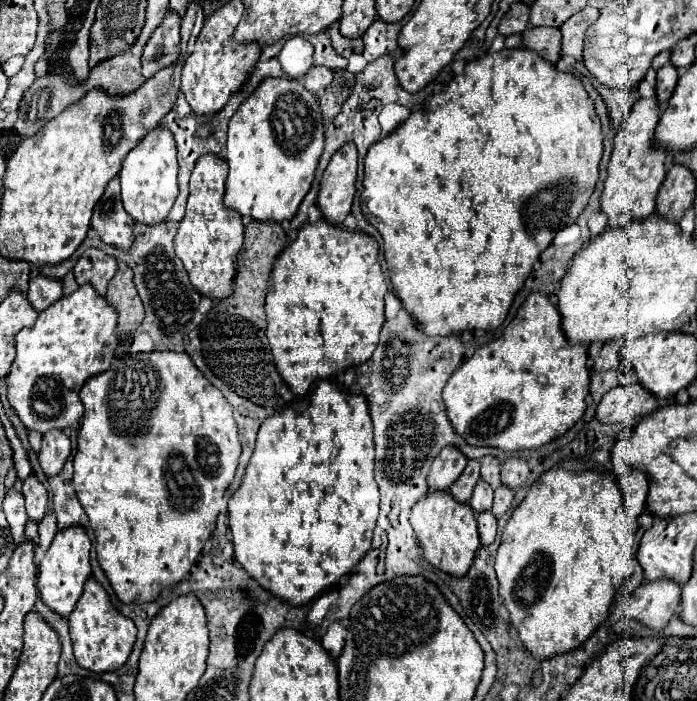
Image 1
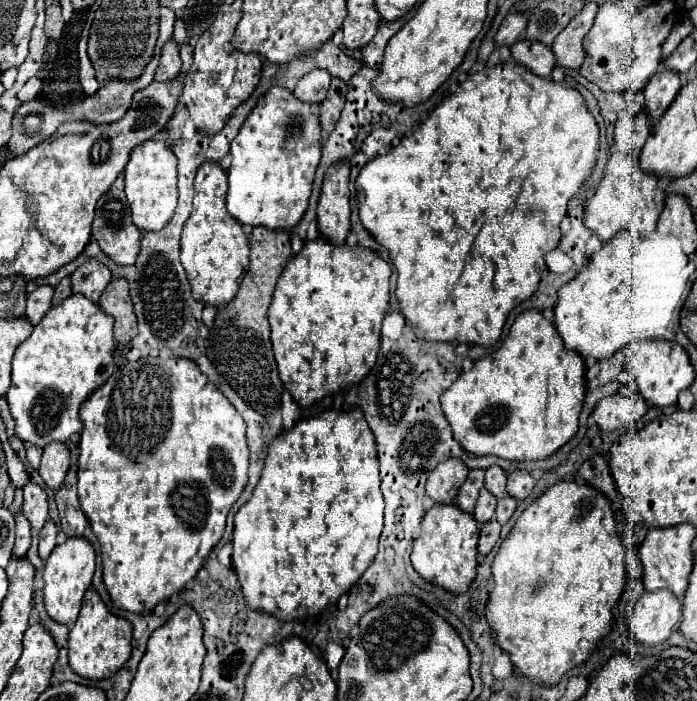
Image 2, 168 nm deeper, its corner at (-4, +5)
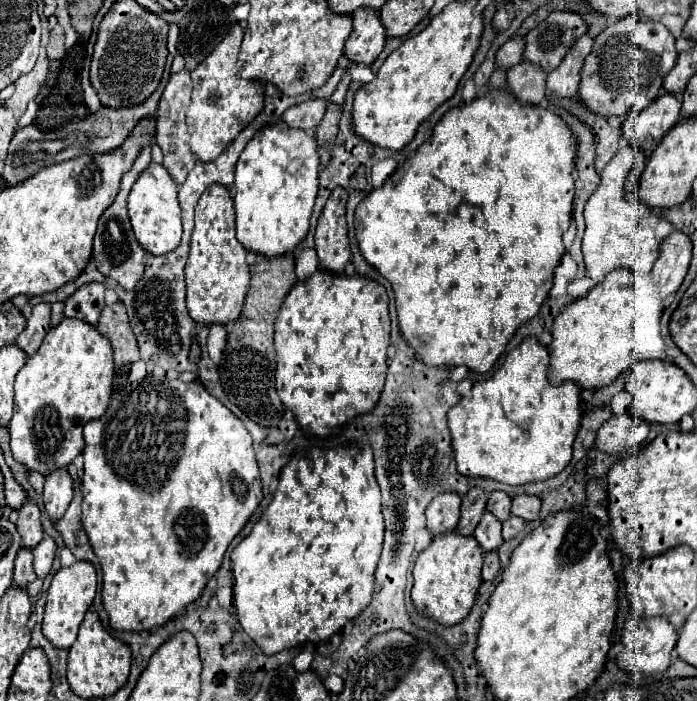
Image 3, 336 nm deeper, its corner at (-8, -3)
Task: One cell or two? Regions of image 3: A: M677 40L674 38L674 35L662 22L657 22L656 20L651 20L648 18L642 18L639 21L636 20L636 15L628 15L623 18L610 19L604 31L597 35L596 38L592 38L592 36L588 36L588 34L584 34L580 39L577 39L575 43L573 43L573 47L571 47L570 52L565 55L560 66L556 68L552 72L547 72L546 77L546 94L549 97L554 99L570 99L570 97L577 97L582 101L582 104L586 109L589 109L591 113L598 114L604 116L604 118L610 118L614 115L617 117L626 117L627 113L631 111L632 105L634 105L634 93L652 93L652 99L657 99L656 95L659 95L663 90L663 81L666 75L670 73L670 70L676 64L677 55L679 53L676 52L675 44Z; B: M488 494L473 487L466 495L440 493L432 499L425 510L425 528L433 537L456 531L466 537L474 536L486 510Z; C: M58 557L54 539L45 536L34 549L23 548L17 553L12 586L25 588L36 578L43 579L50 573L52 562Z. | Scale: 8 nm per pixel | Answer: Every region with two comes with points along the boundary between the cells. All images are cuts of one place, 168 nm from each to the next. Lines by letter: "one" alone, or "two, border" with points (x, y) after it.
A: two, border (593, 38), (589, 53), (580, 69), (580, 80), (576, 96)
B: two, border (462, 496), (460, 514), (455, 530)
C: two, border (32, 549), (32, 567), (37, 577)

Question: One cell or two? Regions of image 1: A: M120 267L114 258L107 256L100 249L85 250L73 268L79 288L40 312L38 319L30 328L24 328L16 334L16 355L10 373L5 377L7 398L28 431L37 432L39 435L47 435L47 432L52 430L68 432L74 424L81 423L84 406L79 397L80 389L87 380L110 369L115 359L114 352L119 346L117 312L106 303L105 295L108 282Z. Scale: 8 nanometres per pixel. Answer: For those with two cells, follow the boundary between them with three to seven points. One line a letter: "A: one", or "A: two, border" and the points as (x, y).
A: two, border (79, 286), (90, 284), (98, 294), (104, 297)

